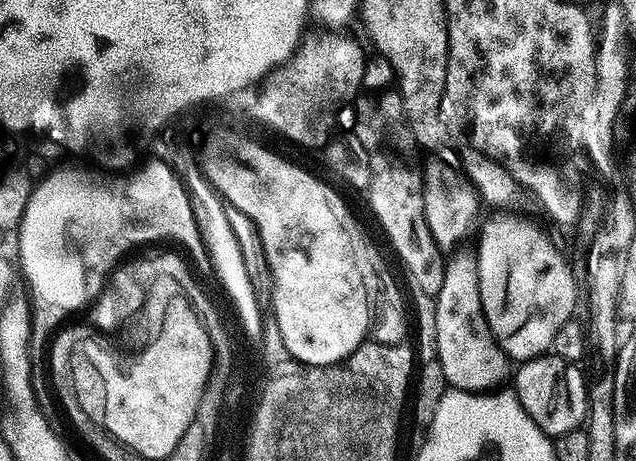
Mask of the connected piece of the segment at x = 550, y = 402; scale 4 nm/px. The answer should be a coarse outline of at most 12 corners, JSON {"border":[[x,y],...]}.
{"border":[[547,354],[517,365],[515,391],[553,438],[583,427],[588,380]]}

